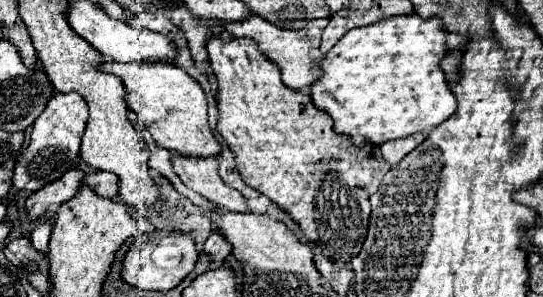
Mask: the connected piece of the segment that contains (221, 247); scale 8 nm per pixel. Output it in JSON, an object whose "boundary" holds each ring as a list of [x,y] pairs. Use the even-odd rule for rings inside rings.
{"boundary":[[[212,232],[204,244],[204,252],[210,256],[210,268],[218,268],[220,264],[224,264],[230,250],[232,246],[228,246],[228,242],[224,242],[224,238],[218,232]]]}

